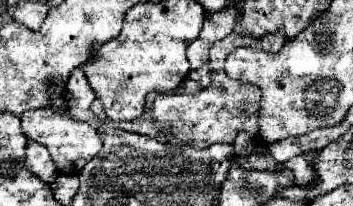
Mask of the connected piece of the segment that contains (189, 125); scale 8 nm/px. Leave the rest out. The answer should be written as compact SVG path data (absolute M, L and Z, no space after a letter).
M222 68L214 70L212 76L212 84L208 88L204 88L190 96L190 94L158 94L156 102L154 102L154 110L146 112L140 118L134 120L122 120L122 122L112 122L108 120L100 100L94 100L90 110L104 122L108 122L114 128L122 128L126 132L134 132L134 134L142 134L142 136L152 136L152 138L162 138L160 130L156 124L152 124L152 120L160 122L160 124L168 124L172 126L172 138L170 144L186 144L186 142L194 142L196 146L208 146L214 142L224 142L224 144L234 144L236 134L238 132L246 132L252 140L260 142L260 134L258 134L258 112L260 112L260 90L254 84L246 84L246 82L238 82L232 80L224 74Z

